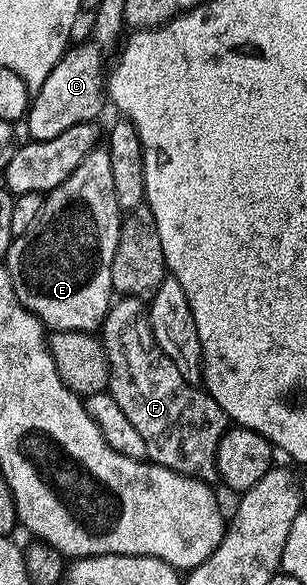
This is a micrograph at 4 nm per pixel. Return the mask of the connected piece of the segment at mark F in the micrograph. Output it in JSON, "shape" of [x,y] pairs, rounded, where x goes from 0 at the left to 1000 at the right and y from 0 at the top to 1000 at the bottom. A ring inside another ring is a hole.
{"shape":[[[436,503],[388,504],[362,518],[358,535],[326,562],[326,586],[336,602],[345,603],[349,665],[365,680],[378,680],[391,701],[404,701],[404,709],[430,720],[430,728],[443,728],[456,749],[469,749],[476,786],[564,807],[681,822],[684,812],[694,815],[704,807],[697,778],[710,773],[717,749],[736,740],[743,713],[717,692],[684,679],[681,670],[609,650],[606,641],[573,626],[573,619],[560,619],[560,612],[547,612],[534,598],[521,598],[495,571],[479,515]]]}

